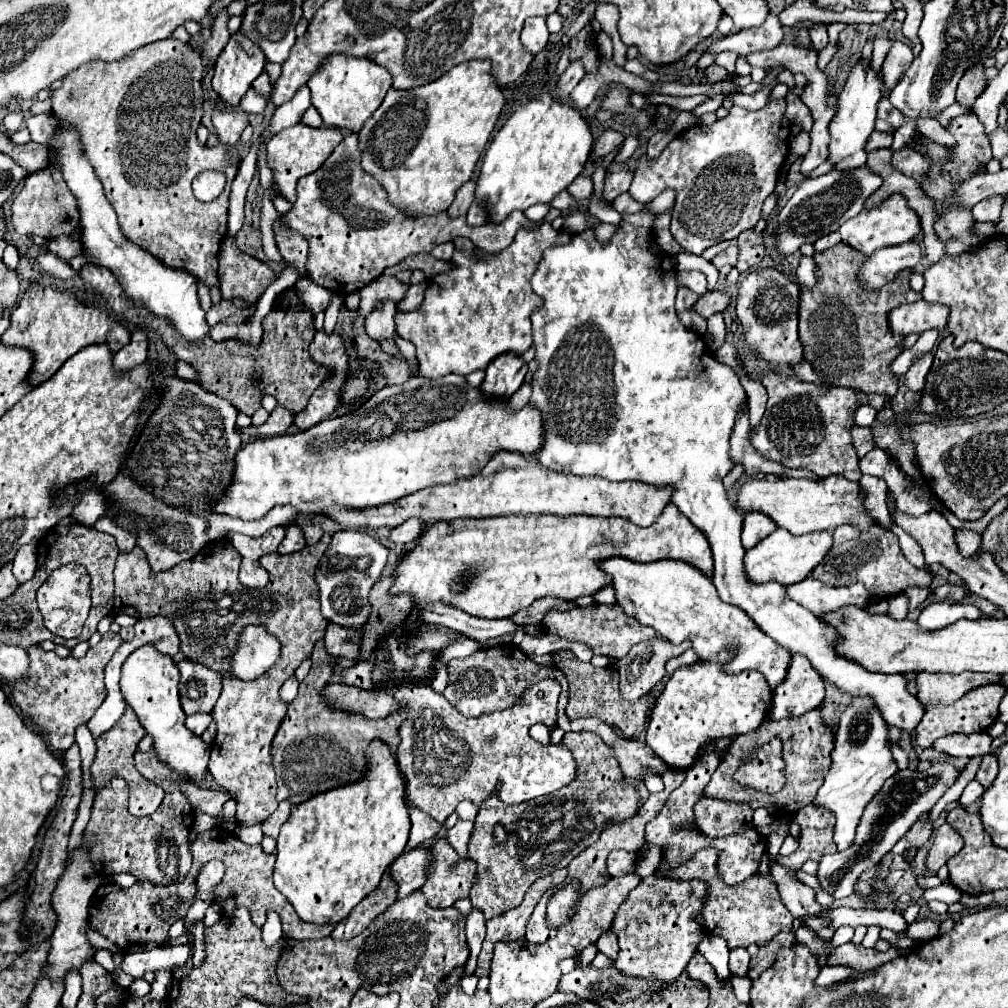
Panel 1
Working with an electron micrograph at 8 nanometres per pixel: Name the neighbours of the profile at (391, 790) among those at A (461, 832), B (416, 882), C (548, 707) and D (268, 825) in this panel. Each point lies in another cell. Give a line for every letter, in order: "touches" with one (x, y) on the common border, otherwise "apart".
A: apart
B: touches (394, 860)
C: touches (402, 778)
D: touches (285, 822)

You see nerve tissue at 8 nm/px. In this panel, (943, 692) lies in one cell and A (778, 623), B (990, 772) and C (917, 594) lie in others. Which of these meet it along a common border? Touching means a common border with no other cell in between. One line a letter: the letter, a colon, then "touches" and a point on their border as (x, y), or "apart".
A: touches (920, 702)
B: apart
C: apart

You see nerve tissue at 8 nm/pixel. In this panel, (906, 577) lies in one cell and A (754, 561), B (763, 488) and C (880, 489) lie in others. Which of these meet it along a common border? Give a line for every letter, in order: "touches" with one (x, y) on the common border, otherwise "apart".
A: touches (825, 556)
B: touches (854, 525)
C: touches (882, 526)

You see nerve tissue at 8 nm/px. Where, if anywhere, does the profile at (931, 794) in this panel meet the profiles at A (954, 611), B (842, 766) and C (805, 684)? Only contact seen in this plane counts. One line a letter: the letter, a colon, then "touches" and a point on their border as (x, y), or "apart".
A: apart
B: touches (864, 809)
C: apart

